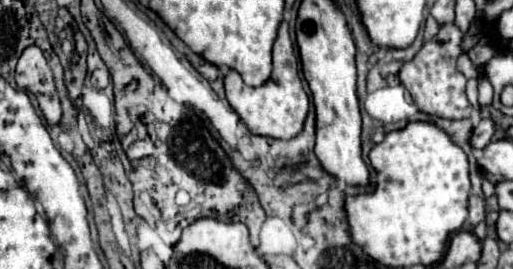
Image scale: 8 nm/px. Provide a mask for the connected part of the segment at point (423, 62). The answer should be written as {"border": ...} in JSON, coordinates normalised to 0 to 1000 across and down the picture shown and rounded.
{"border":[[[867,89],[836,156],[821,171],[821,186],[809,201],[805,223],[782,245],[778,260],[782,312],[797,335],[805,379],[821,416],[875,446],[899,446],[918,431],[922,401],[906,357],[910,290],[887,253],[891,216],[903,193],[899,149],[903,149],[903,119],[887,89]]]}

